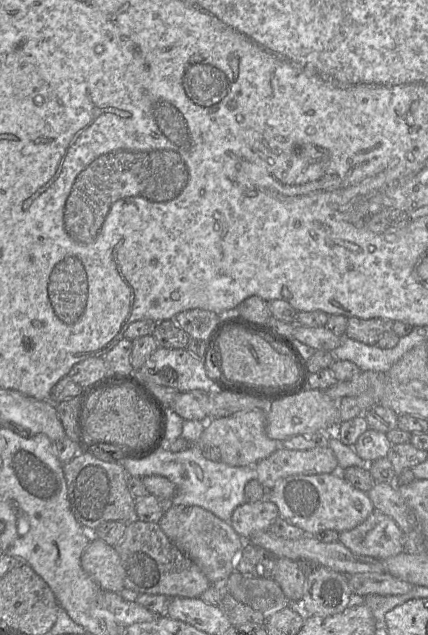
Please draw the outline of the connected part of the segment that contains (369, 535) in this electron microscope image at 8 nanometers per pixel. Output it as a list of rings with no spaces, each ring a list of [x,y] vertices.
[[[377,510],[360,525],[341,532],[338,541],[355,554],[378,559],[404,551],[404,533],[391,517]]]

